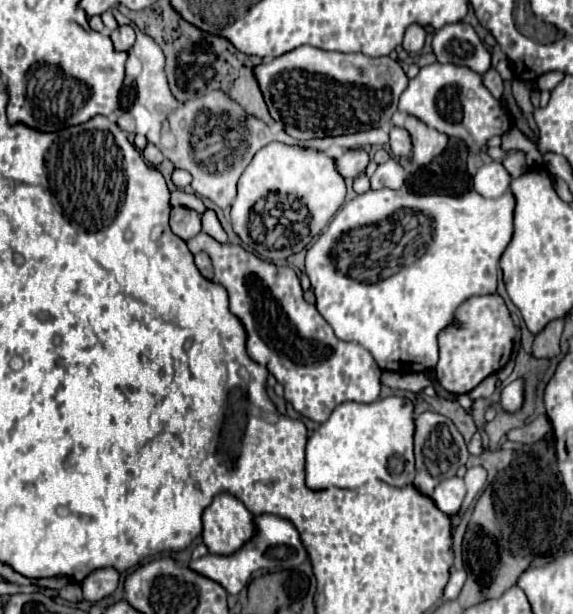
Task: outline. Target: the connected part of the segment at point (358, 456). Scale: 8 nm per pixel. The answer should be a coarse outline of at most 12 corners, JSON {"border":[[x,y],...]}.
{"border":[[413,402],[339,404],[307,488],[413,484]]}

